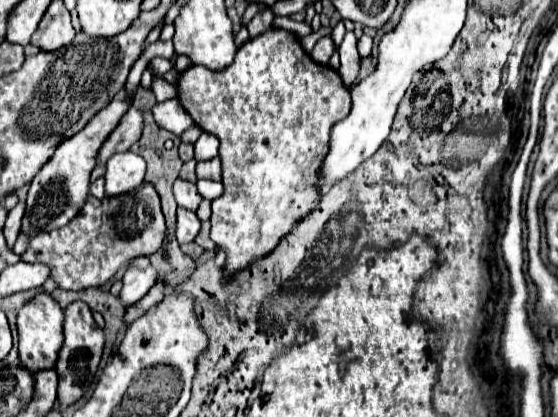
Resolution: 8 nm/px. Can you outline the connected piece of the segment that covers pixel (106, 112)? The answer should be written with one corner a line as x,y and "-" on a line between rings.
120,90
120,94
114,96
114,102
110,102
110,106
106,106
104,110
100,110
88,124
86,128
82,128
78,134
74,134
72,138
68,138
66,142
62,142
62,146
58,146
58,150
54,152
54,156
50,158
50,162
46,162
46,166
40,168
40,172
34,176
34,180
30,182
30,190
28,190
28,200
26,200
26,212
22,218
22,228
16,240
16,254
26,252
30,240
44,232
50,230
50,224
58,224
66,226
84,206
86,198
88,198
88,180
90,180
90,172
96,166
96,152
102,146
104,138
108,138
108,134
118,126
120,118
126,114
128,110
128,94
124,90

